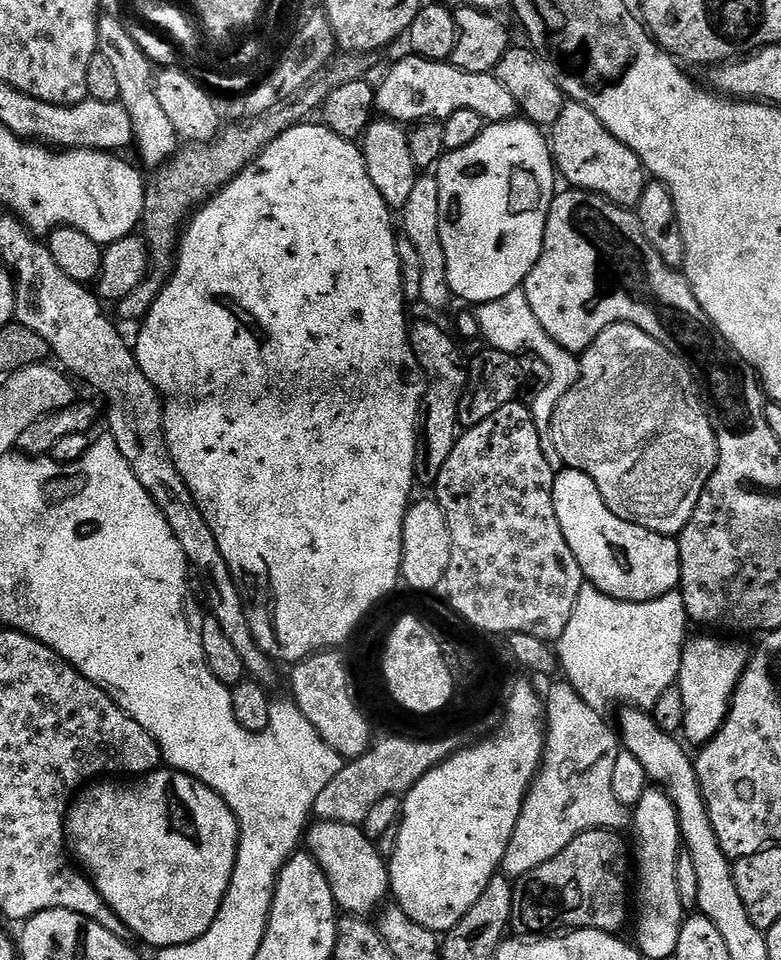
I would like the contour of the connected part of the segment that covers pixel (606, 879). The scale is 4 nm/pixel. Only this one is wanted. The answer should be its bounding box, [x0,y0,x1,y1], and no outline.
[511,828,630,934]

